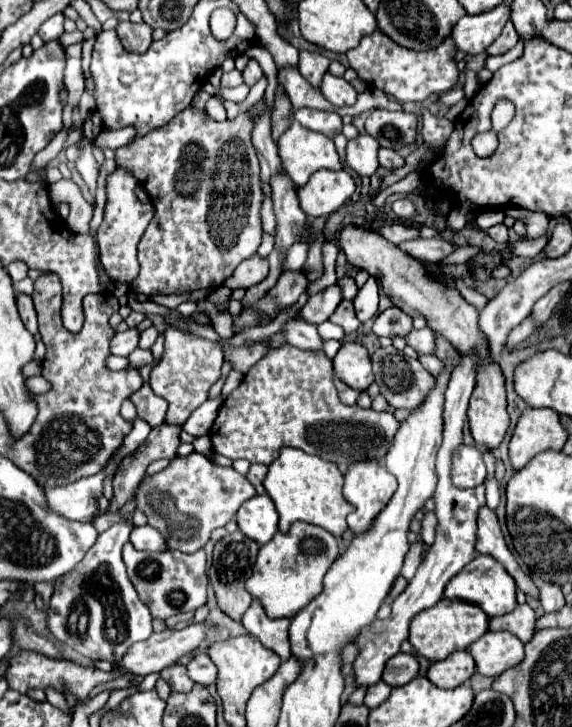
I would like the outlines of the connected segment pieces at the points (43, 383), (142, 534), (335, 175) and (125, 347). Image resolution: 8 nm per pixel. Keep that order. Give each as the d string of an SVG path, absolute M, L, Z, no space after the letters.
M41 375L27 378L26 386L34 394L45 393L51 388L50 383Z
M150 525L134 527L130 533L130 543L138 551L166 551L168 549L164 545L164 539L160 537L160 533L156 533L156 529L152 529Z
M318 171L298 189L300 207L308 217L330 215L338 211L354 193L356 185L348 171Z
M136 327L124 333L116 333L112 339L112 353L128 357L138 347L138 341L140 341L140 331Z

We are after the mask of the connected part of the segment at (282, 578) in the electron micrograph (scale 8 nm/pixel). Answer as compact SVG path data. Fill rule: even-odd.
M292 523L288 533L276 533L268 543L260 545L252 575L246 579L246 589L260 599L268 617L294 617L314 597L322 593L322 581L330 565L338 557L338 543L332 533L308 523Z

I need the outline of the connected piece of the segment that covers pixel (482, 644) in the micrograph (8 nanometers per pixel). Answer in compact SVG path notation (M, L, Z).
M488 631L468 651L476 661L476 671L488 677L498 677L524 659L524 643L508 631Z

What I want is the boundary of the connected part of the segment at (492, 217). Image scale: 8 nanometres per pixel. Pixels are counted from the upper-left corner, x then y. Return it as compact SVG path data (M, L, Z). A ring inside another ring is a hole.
M490 209L482 211L482 213L476 217L476 221L478 221L478 225L480 225L482 229L490 229L492 225L502 223L502 219L504 219L504 213L502 213L502 211L490 211Z

